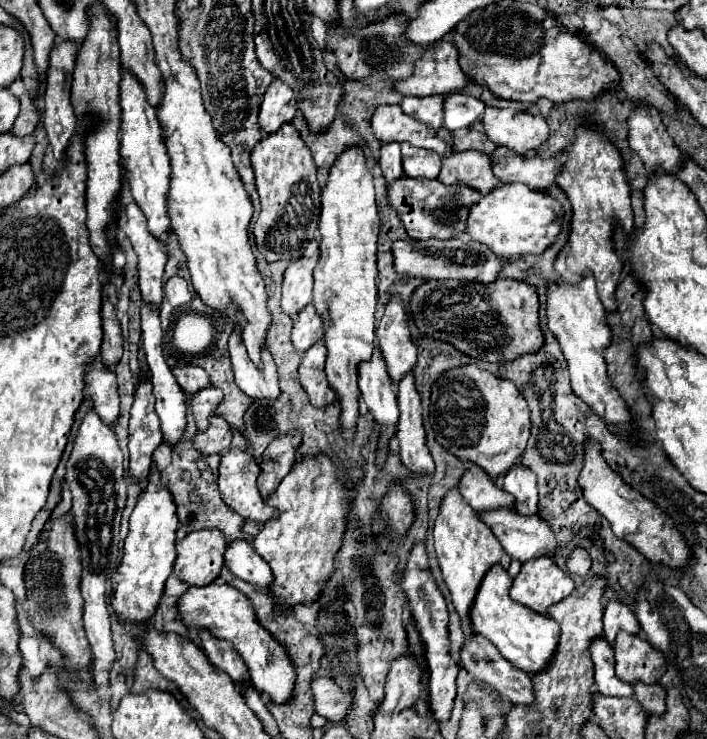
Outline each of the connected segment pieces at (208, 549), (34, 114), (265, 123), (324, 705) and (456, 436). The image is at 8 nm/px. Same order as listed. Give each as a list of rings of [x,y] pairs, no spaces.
[[[193,531],[185,539],[177,541],[175,575],[189,585],[209,585],[219,577],[225,565],[225,551],[227,541],[221,531]]]
[[[23,93],[21,97],[21,113],[15,121],[15,127],[13,127],[13,133],[23,137],[23,135],[31,135],[41,119],[41,111],[37,111],[35,103],[33,103],[33,97],[29,93]]]
[[[275,79],[263,97],[261,111],[259,111],[259,123],[263,133],[273,133],[283,123],[291,123],[297,113],[297,97],[289,85],[285,85],[281,79]]]
[[[329,677],[313,679],[311,689],[315,695],[315,711],[327,717],[331,723],[343,723],[351,709],[351,695]]]
[[[475,365],[449,369],[431,389],[431,427],[435,439],[457,459],[467,459],[497,479],[515,467],[531,433],[527,401],[511,381],[499,379]]]

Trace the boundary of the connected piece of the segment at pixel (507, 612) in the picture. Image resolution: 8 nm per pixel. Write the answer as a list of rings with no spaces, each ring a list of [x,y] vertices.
[[[493,567],[485,575],[479,587],[479,595],[475,597],[471,609],[471,623],[475,633],[487,637],[509,663],[529,675],[537,675],[545,671],[553,661],[561,637],[561,627],[551,617],[539,615],[527,607],[519,607],[519,603],[509,597],[511,583],[513,579],[507,571],[503,571],[503,567]]]

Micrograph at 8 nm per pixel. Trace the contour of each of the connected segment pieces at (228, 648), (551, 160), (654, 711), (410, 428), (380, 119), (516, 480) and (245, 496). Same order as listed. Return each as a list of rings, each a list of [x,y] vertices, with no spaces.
[[[201,629],[197,635],[201,639],[203,651],[207,653],[209,661],[215,667],[219,667],[221,671],[225,671],[237,685],[247,683],[245,681],[245,677],[249,677],[247,675],[247,667],[245,667],[243,659],[237,655],[237,651],[233,649],[233,645],[229,641],[223,641],[223,639],[213,637],[207,629]]]
[[[497,147],[491,157],[495,163],[495,175],[499,175],[501,183],[525,183],[539,191],[551,187],[563,167],[563,161],[557,157],[521,157],[505,147]]]
[[[635,683],[635,699],[649,715],[663,715],[665,711],[665,687],[661,683]]]
[[[409,371],[397,385],[397,403],[399,403],[399,423],[397,423],[397,441],[399,455],[403,465],[417,475],[433,473],[435,465],[431,453],[425,445],[425,427],[423,427],[423,409],[421,397],[415,389],[413,371]]]
[[[399,105],[377,107],[371,125],[373,125],[377,139],[381,139],[383,143],[407,141],[415,147],[435,151],[441,157],[447,157],[453,153],[451,131],[447,131],[445,127],[433,129],[425,123],[419,123],[417,119],[411,119],[409,115],[405,115]]]
[[[519,465],[519,467],[511,469],[505,475],[503,491],[513,495],[513,509],[517,515],[523,515],[523,517],[537,515],[537,511],[539,511],[537,481],[535,481],[535,475],[531,475],[531,471],[527,471],[527,467]]]
[[[229,449],[219,465],[219,491],[223,501],[251,521],[269,521],[275,517],[275,507],[261,499],[255,485],[261,469],[255,457],[243,449]]]

